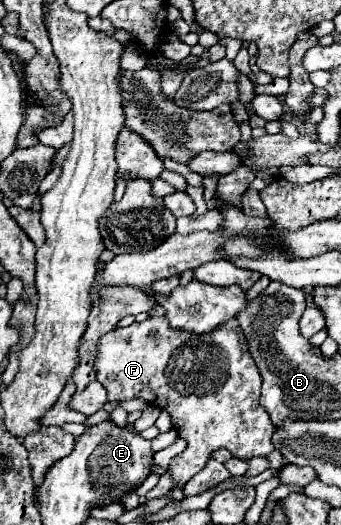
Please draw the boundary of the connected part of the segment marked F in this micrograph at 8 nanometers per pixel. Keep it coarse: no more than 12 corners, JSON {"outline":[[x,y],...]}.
{"outline":[[164,317],[100,341],[108,401],[170,413],[174,501],[214,449],[274,451],[238,321]]}

